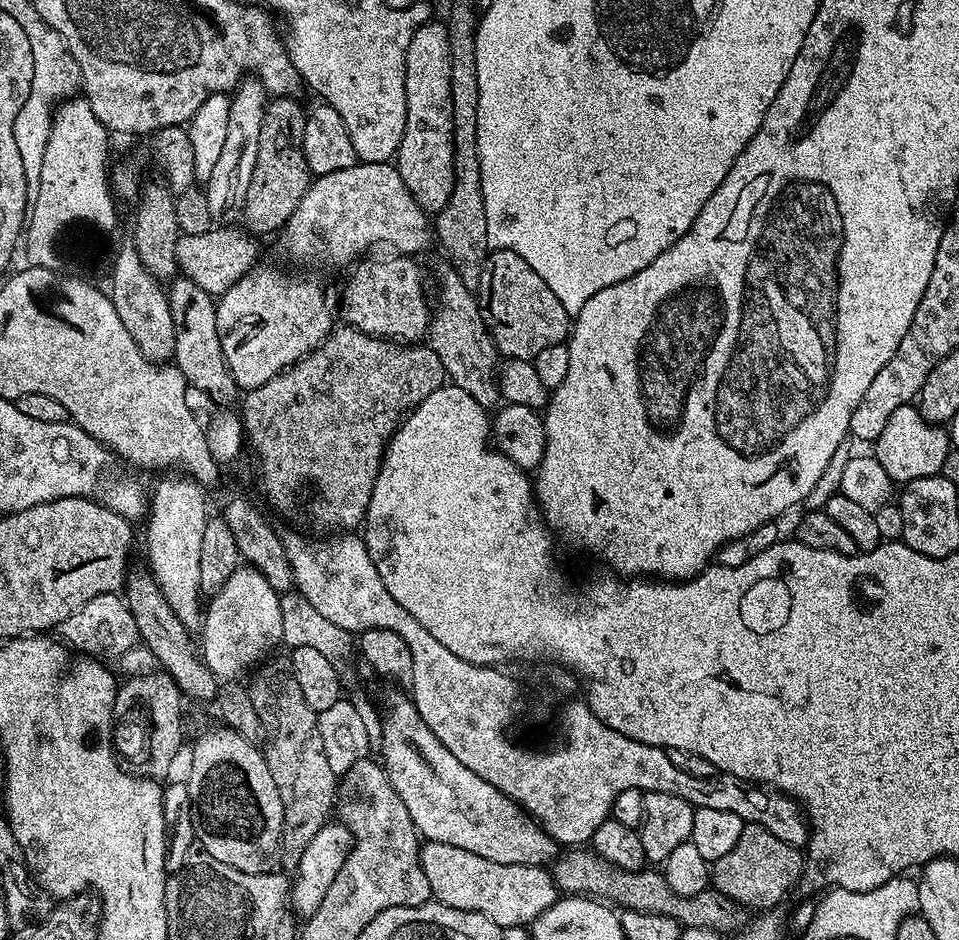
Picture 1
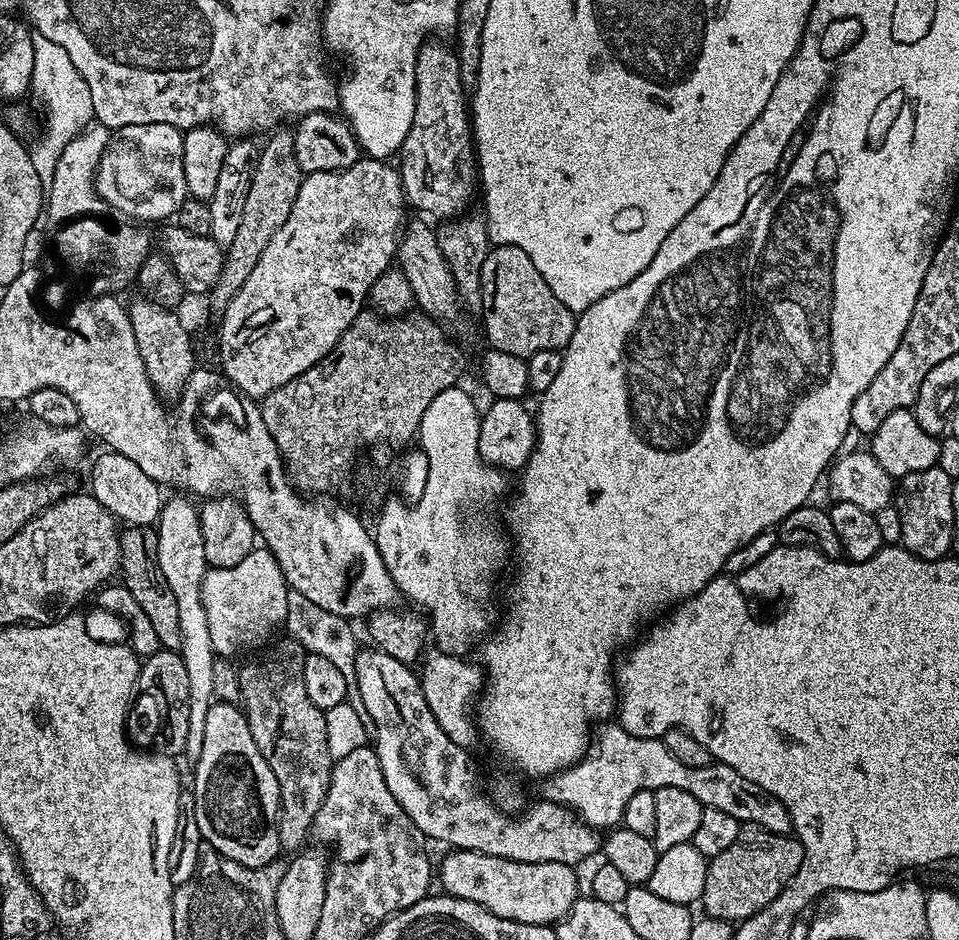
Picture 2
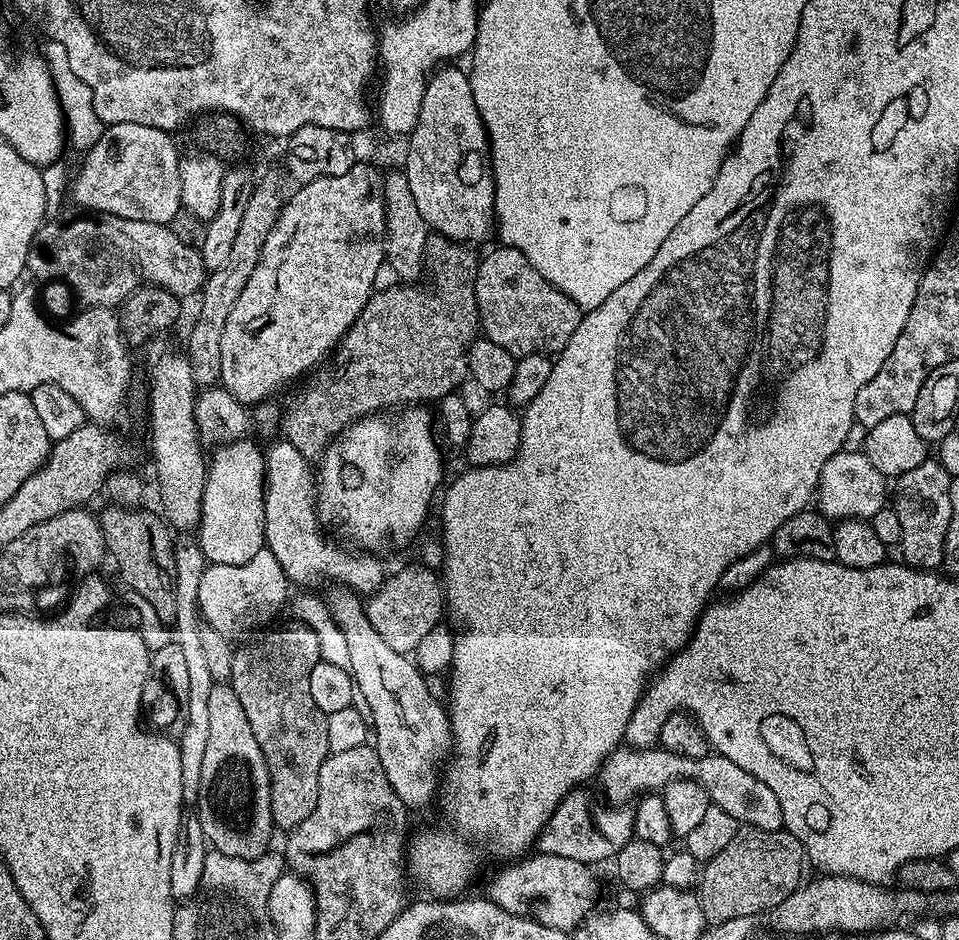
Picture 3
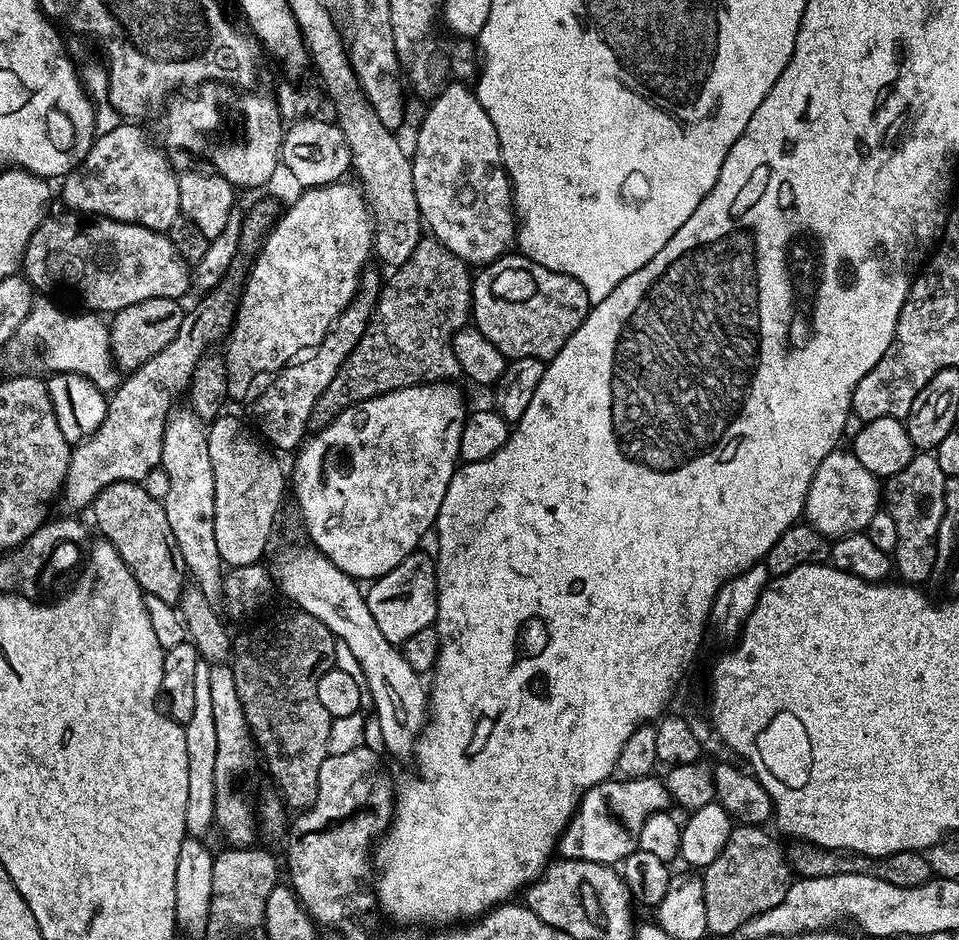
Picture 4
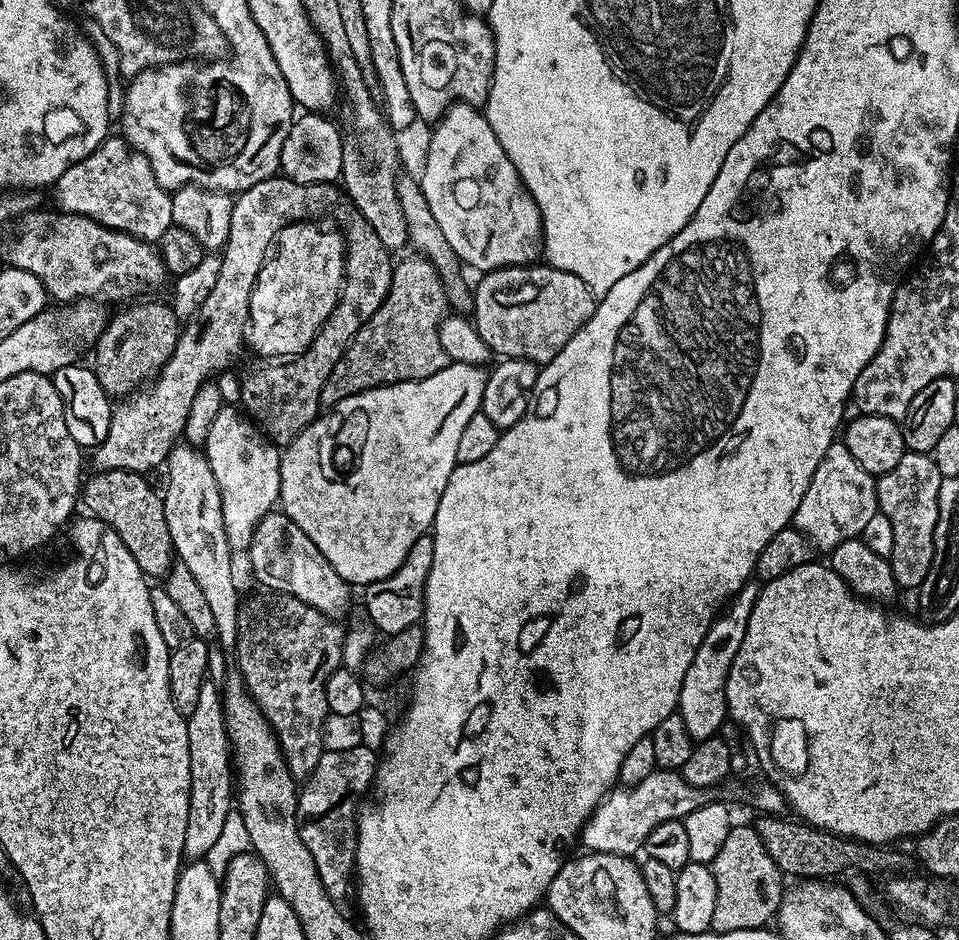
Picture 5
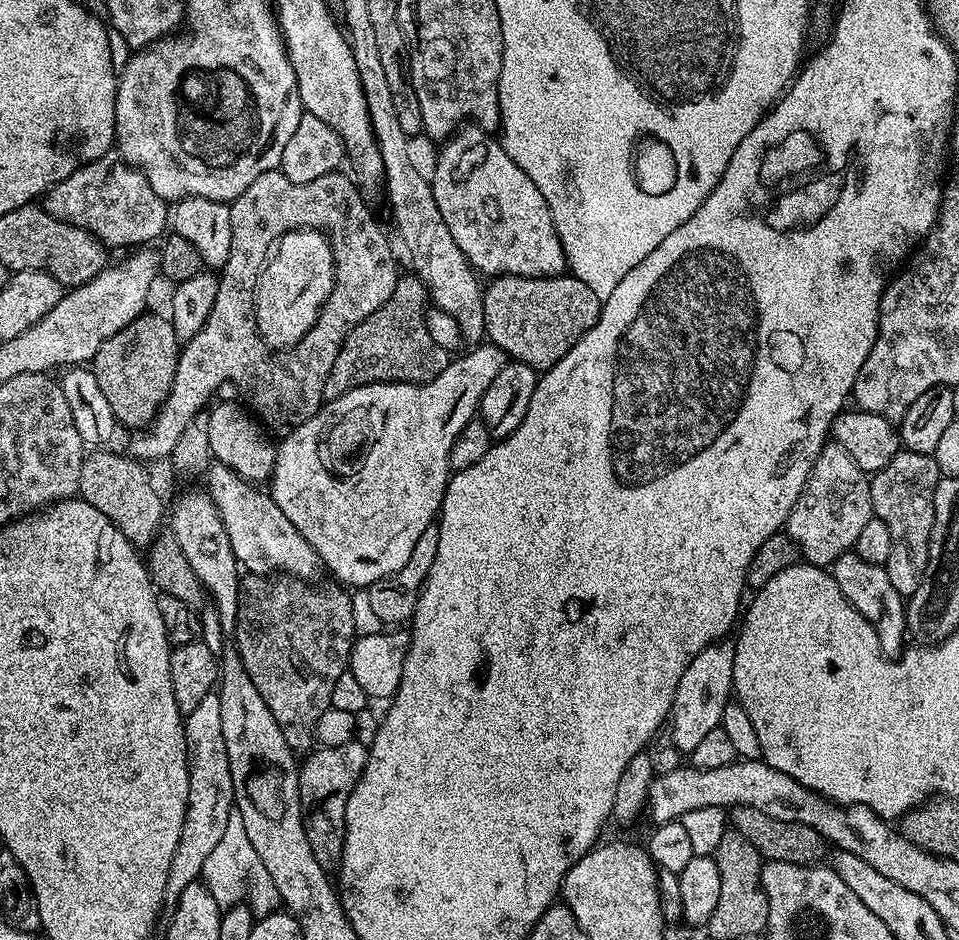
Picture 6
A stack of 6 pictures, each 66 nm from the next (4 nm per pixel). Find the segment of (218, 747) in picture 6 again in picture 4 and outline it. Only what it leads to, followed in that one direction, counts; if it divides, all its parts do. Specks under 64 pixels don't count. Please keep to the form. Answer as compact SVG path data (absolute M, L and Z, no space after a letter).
M200 661L194 672L194 714L190 722L184 725L186 734L186 754L190 762L190 794L186 794L186 826L188 836L204 838L209 831L213 831L216 819L214 818L214 754L218 754L218 738L214 731L214 714L212 713L210 672L207 661Z

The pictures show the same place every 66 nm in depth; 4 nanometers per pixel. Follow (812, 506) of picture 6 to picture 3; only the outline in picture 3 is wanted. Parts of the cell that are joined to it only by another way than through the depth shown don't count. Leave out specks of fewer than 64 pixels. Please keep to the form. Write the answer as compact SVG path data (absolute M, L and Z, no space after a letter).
M838 451L828 459L826 466L822 466L814 500L819 512L829 522L839 522L849 518L871 521L874 514L886 507L886 501L889 499L890 488L884 484L887 484L886 477L878 470L874 470L874 466L870 466L863 451Z

